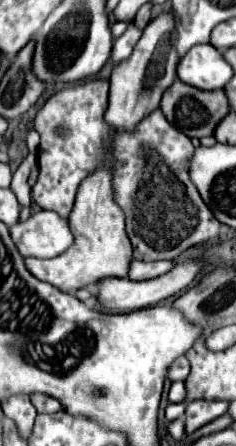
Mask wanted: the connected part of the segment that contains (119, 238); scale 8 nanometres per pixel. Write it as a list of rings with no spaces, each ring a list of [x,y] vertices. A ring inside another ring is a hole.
[[[99,168],[93,176],[85,178],[79,186],[77,200],[69,222],[75,222],[75,242],[63,254],[51,260],[27,258],[27,270],[41,282],[47,282],[61,292],[75,294],[79,288],[97,284],[105,278],[125,278],[131,262],[131,242],[125,234],[125,220],[121,208],[113,200],[111,172]]]

